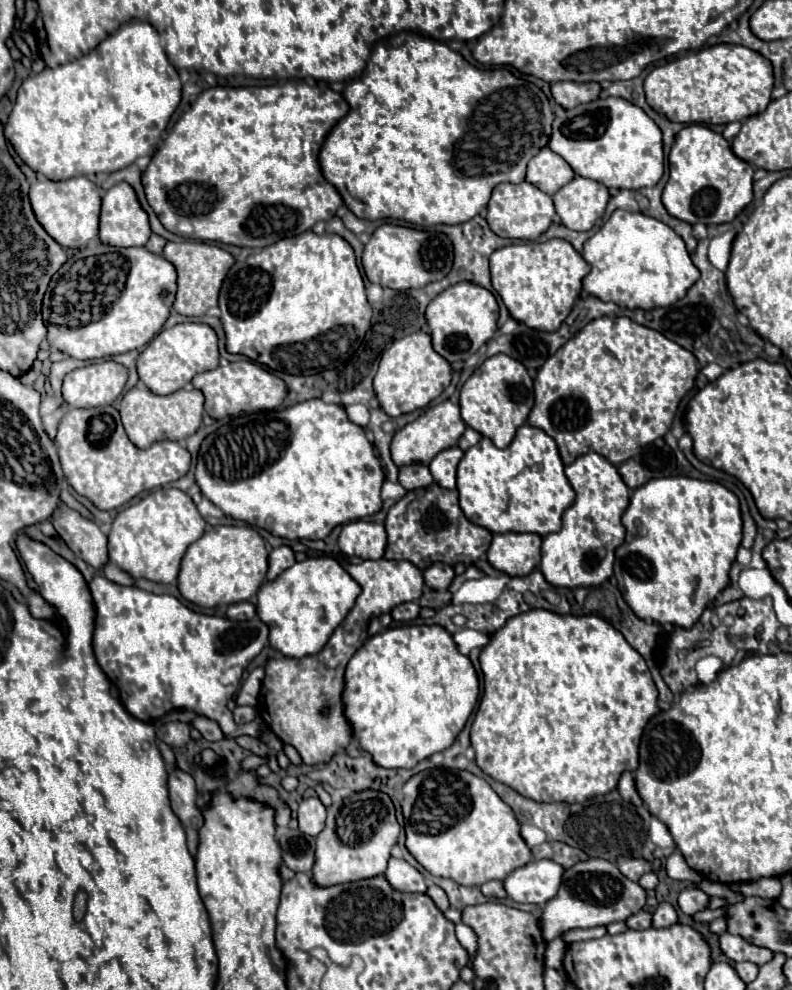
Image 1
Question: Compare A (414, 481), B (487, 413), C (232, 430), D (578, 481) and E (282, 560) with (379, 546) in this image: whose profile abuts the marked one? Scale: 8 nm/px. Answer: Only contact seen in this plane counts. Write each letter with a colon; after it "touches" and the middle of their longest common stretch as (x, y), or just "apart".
A: apart
B: apart
C: touches (353, 520)
D: apart
E: apart

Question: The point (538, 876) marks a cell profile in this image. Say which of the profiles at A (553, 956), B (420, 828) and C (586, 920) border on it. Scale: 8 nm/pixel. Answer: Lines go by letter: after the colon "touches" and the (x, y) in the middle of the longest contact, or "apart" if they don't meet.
A: apart
B: touches (516, 868)
C: touches (557, 890)

